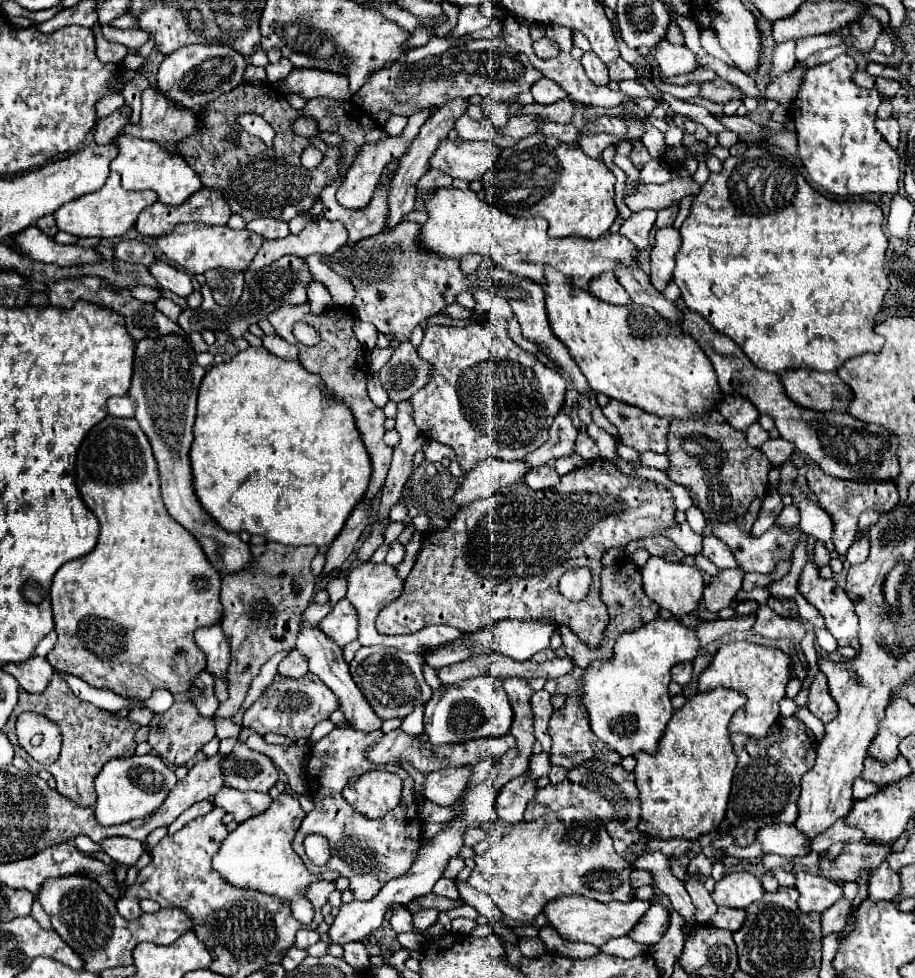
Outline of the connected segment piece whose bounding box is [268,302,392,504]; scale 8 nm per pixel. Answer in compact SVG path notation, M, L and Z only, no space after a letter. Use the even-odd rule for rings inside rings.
M304 302L304 304L298 304L298 306L290 306L290 308L278 308L278 312L270 312L268 316L270 324L274 326L276 334L280 338L284 338L286 342L298 346L298 352L300 352L300 364L308 370L308 372L314 372L314 374L320 374L324 384L328 386L328 390L332 394L338 396L338 400L342 400L344 404L350 406L354 418L356 418L356 426L362 434L362 440L364 440L364 446L372 458L372 478L370 478L370 486L368 486L368 504L374 502L376 494L384 488L384 482L386 482L386 474L390 470L390 462L392 462L392 448L384 444L382 436L386 432L384 428L384 410L380 410L370 398L368 398L368 392L366 392L366 352L364 348L358 344L354 332L352 332L352 326L356 324L356 316L354 316L354 310L352 308L344 308L344 306L332 306L330 310L324 310L322 314L318 316L312 316L310 314L310 302ZM294 322L308 322L312 324L320 336L322 336L322 342L316 344L316 346L304 346L300 344L294 334L292 334L292 324Z

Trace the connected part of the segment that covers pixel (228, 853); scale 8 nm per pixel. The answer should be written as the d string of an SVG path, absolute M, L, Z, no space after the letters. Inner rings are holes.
M284 792L278 794L278 798L272 800L266 812L248 818L246 822L238 824L234 832L228 834L228 838L224 840L224 844L220 846L218 854L212 860L212 868L238 888L252 888L264 894L278 896L282 902L290 904L292 916L298 922L310 924L315 912L311 902L308 902L304 896L308 884L320 878L336 880L338 874L336 872L312 874L304 866L302 858L292 850L292 840L298 832L298 824L302 824L302 816L306 814L294 796Z

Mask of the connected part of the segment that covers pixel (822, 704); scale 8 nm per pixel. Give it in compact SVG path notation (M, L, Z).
M816 672L812 684L810 684L810 694L808 694L808 710L820 718L824 724L834 720L838 714L838 706L832 704L832 696L826 684L826 676L822 672Z

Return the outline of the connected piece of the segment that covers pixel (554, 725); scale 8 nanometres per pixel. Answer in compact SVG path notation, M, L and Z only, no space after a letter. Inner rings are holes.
M578 690L570 692L566 696L566 704L560 710L554 710L552 718L550 718L550 738L552 738L552 764L554 766L564 766L564 768L574 768L582 762L588 760L604 760L604 762L612 762L612 764L620 764L620 756L618 752L614 752L612 748L608 748L606 744L602 744L602 740L598 740L592 732L590 732L590 722L586 720L586 708L582 708L582 704L578 704Z

